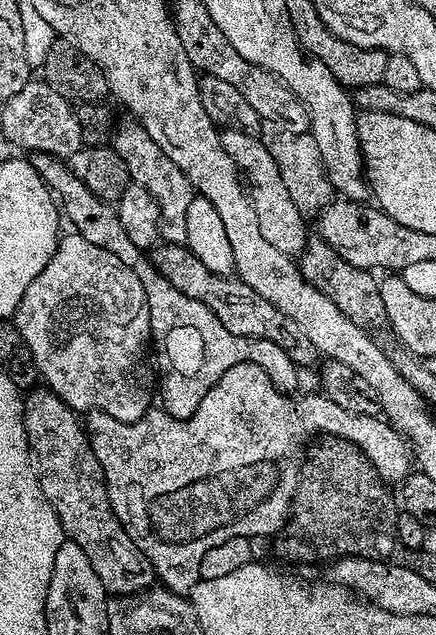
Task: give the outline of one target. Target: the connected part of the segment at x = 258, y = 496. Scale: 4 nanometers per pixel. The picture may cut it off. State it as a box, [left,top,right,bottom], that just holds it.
[85,363,412,596]

